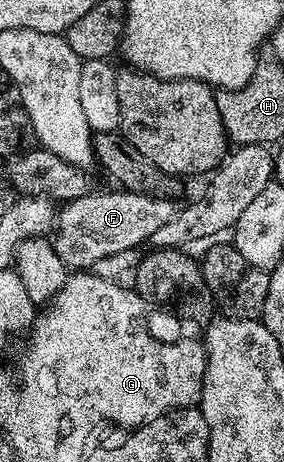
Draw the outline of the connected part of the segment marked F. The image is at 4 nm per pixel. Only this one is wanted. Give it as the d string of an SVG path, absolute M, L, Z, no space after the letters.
M91 190L83 198L75 198L60 205L55 216L55 237L52 241L53 248L59 254L59 258L69 270L92 269L99 258L111 258L111 254L123 254L123 250L132 248L140 249L159 230L159 226L167 226L175 215L174 201L166 200L160 196L147 196L143 192L97 192Z

